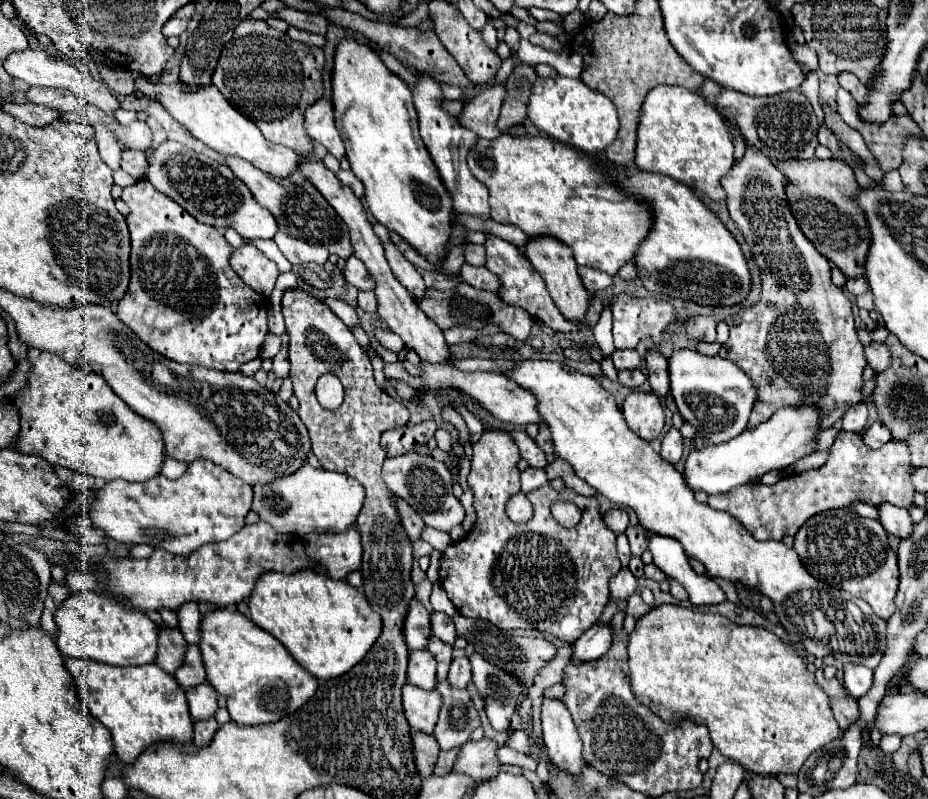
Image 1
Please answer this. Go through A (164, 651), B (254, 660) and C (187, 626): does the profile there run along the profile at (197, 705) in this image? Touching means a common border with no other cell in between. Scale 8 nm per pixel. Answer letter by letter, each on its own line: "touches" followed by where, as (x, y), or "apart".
A: apart
B: touches (212, 686)
C: apart

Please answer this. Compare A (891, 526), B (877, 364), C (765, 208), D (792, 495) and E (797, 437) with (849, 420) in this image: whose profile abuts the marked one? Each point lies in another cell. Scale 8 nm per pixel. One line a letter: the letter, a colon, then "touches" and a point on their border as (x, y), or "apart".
A: apart
B: apart
C: touches (850, 406)
D: touches (851, 431)
E: apart

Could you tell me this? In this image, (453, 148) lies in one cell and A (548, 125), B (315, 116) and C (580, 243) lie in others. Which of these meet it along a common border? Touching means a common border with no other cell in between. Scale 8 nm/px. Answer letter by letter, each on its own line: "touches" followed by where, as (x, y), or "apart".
A: apart
B: apart
C: touches (477, 178)

